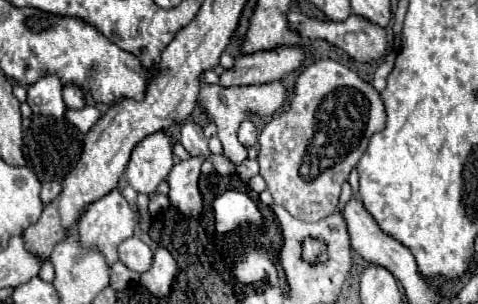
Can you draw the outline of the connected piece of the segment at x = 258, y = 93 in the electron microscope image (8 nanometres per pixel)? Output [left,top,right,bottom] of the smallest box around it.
[197,81,287,163]

